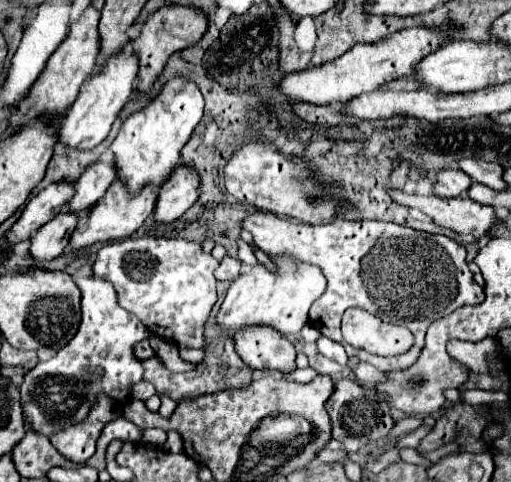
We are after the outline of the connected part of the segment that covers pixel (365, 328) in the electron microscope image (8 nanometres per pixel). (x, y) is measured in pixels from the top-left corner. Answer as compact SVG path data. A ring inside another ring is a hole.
M361 308L345 310L341 330L347 344L377 356L395 356L413 344L413 336L407 328L387 324Z

